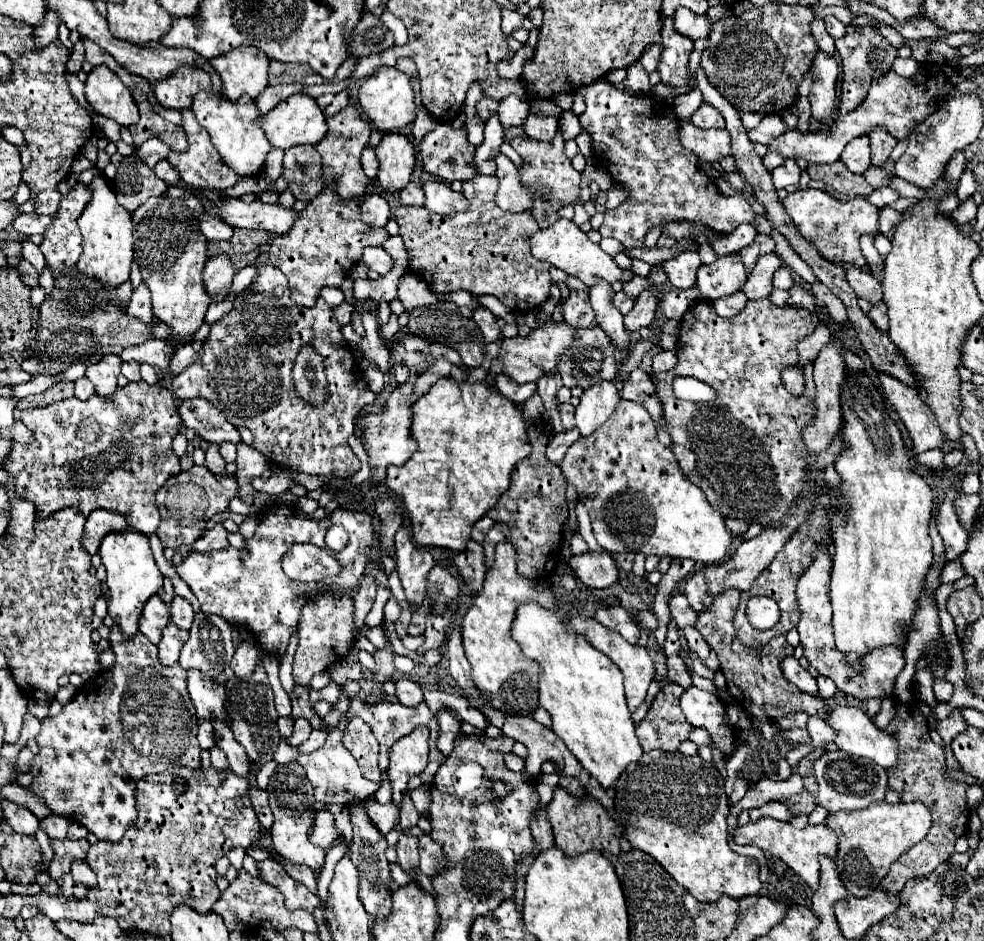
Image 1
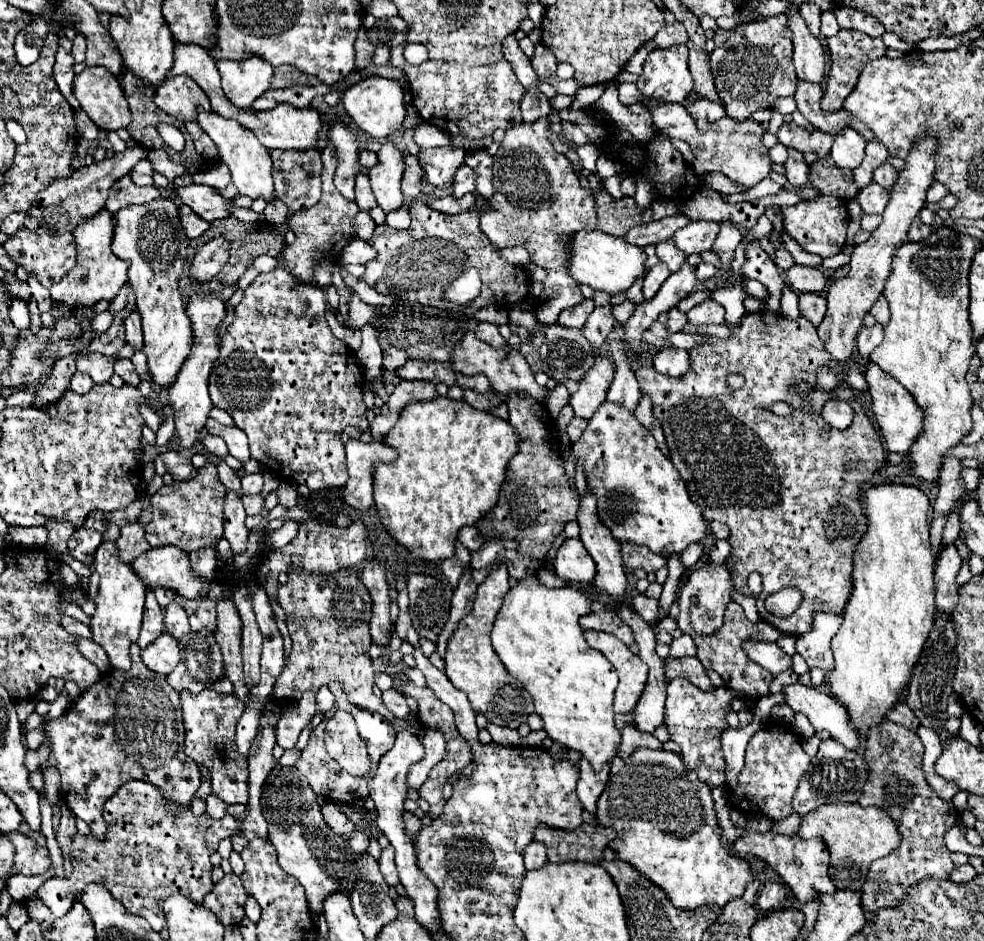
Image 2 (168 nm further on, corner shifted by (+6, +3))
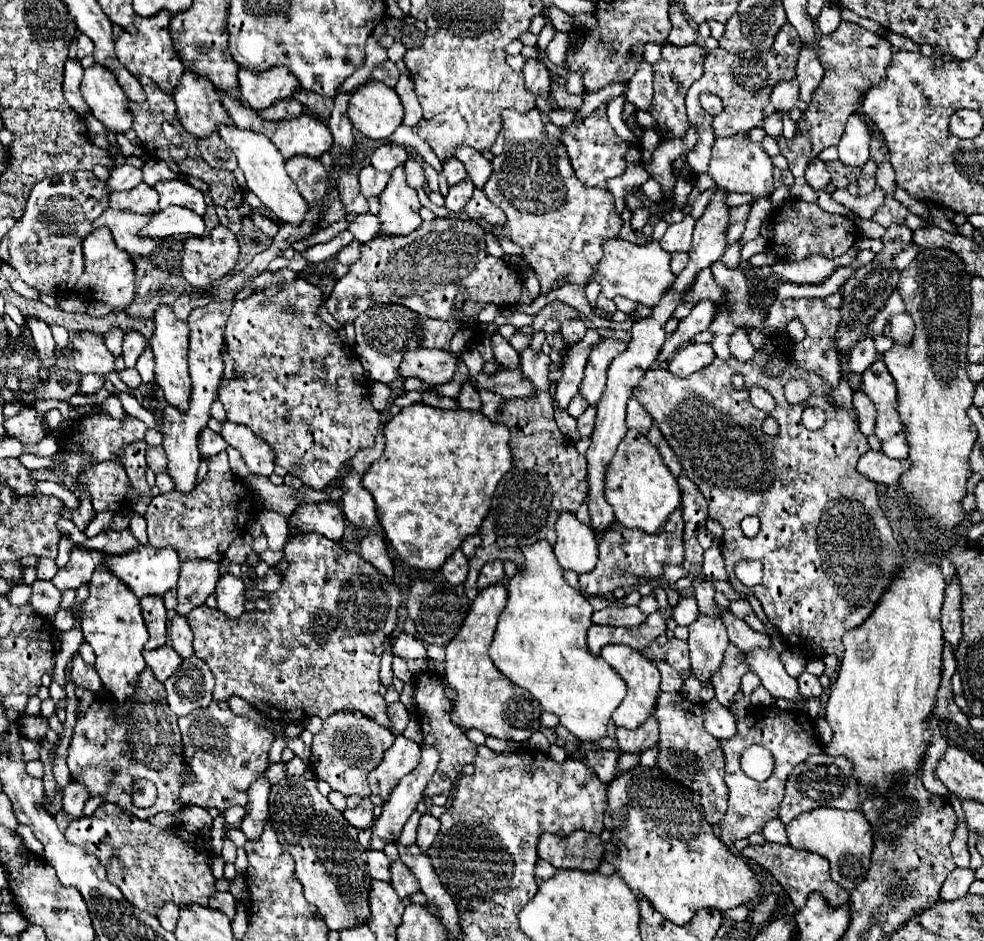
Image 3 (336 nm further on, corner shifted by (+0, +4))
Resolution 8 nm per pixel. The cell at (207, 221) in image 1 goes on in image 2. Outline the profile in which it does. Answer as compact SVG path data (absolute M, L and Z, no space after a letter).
M179 204L179 220L183 226L183 232L187 234L187 238L199 238L207 228L209 222L197 218L197 214L193 214L193 210L189 210L185 204Z

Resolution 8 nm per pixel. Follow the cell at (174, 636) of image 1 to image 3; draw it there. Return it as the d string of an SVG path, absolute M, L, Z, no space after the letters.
M163 645L155 651L143 651L145 663L147 667L155 673L155 677L159 681L165 681L167 677L171 677L175 673L175 669L181 665L181 657L175 653L175 649L171 649L169 645Z

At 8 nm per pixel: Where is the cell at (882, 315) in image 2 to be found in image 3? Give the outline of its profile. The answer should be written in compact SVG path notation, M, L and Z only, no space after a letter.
M895 313L887 321L883 333L895 339L895 343L909 343L913 337L913 319L907 313Z

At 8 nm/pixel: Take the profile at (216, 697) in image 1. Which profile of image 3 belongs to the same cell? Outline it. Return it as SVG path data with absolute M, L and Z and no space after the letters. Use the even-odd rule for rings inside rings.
M211 701L211 705L179 717L179 727L183 733L185 761L195 773L193 781L189 777L183 777L185 787L181 791L181 801L187 805L217 807L219 811L225 811L231 805L245 805L251 781L257 773L267 769L267 753L275 735L249 717L235 715L225 701ZM195 753L203 761L195 761ZM259 755L261 761L255 761Z

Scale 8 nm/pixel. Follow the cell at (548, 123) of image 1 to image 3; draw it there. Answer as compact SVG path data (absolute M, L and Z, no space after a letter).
M527 59L523 67L523 75L525 75L525 85L533 97L545 97L545 99L549 97L549 89L551 89L549 71L539 59Z

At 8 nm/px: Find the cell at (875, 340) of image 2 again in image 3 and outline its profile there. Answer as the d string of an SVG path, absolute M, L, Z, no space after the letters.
M865 337L851 349L849 359L847 359L847 369L853 373L863 373L871 363L875 363L875 359L877 359L875 339Z

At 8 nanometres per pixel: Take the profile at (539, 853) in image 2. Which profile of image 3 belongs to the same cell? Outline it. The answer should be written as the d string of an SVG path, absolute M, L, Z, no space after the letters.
M539 859L537 863L535 863L535 881L541 885L545 879L549 879L549 877L553 877L553 873L555 873L555 869L547 863L547 861L543 861L543 859Z

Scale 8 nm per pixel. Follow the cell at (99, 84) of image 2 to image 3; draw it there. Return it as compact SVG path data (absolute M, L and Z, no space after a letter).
M91 65L85 69L81 81L81 93L91 113L113 133L125 133L133 125L129 101L115 75L103 65Z

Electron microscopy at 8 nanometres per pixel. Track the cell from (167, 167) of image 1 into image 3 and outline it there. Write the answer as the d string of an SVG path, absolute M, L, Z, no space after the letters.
M125 163L123 167L111 169L111 177L107 181L109 191L127 191L139 183L143 183L143 171L129 163Z

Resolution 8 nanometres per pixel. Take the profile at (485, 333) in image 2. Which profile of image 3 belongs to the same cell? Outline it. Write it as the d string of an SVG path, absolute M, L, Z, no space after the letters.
M493 333L493 337L491 337L491 347L493 347L495 359L497 359L505 369L517 369L517 367L519 367L519 355L517 355L517 351L509 345L509 341L507 341L505 337L501 337L501 333Z

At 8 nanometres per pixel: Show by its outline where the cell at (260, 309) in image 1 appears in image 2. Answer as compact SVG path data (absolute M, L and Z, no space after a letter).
M277 266L275 270L267 272L267 274L259 274L255 282L249 284L249 288L245 290L243 300L237 304L235 308L235 316L233 322L227 326L225 334L223 334L223 342L219 348L219 358L213 364L213 374L209 378L209 394L211 400L217 408L223 408L235 422L235 426L239 426L247 438L249 438L249 448L251 448L251 456L263 464L263 468L273 470L279 478L283 480L293 480L297 484L305 484L309 490L317 492L323 488L341 488L345 484L345 446L341 442L341 432L348 426L360 429L362 432L369 430L369 423L365 416L367 406L363 401L363 374L357 366L357 358L353 354L353 350L337 340L325 320L325 292L319 286L311 286L311 284L303 284L299 280L295 280L295 276L291 276L283 266Z

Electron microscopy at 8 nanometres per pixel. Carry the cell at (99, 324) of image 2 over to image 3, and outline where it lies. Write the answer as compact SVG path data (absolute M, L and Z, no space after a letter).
M81 331L73 339L73 361L79 373L107 375L115 371L115 357L105 347L101 335L93 331Z

